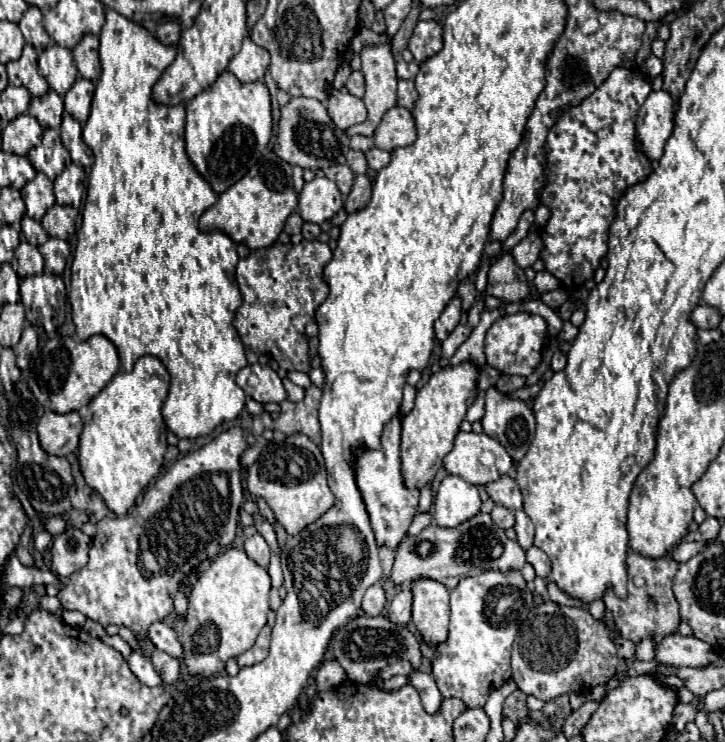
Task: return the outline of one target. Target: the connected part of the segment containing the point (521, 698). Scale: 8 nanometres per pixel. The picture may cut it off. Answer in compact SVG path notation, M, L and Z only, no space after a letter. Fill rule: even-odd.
M514 690L506 700L504 700L504 712L502 712L502 716L504 718L510 718L512 722L522 722L524 720L524 716L528 714L528 706L526 706L526 694L524 692L520 692L520 690Z

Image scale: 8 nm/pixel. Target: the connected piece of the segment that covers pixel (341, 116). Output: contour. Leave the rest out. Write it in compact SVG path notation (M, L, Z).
M332 90L330 98L328 98L328 116L340 130L346 132L350 126L362 124L366 120L368 112L360 98Z

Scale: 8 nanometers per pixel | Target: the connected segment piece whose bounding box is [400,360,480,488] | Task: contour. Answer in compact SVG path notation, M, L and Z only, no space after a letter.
M470 360L460 362L458 366L440 368L430 380L422 386L416 396L414 410L402 418L402 476L408 488L422 488L430 482L438 468L442 466L442 458L452 450L454 438L460 432L460 422L466 418L468 408L474 404L478 394L478 366Z

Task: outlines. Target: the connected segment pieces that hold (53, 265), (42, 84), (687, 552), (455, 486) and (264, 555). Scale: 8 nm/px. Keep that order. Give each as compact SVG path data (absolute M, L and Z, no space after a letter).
M48 238L40 244L40 254L44 256L44 268L48 274L62 274L70 256L70 244L60 238Z
M30 44L24 46L24 52L18 60L6 64L6 70L12 86L26 86L32 96L42 96L48 92L48 82L38 72L38 56Z
M680 542L680 546L672 552L676 562L684 562L690 560L692 556L696 556L696 552L700 552L700 548L704 548L702 542Z
M446 476L436 492L434 516L442 528L456 528L480 512L478 488L460 476Z
M256 532L254 536L250 536L250 538L246 538L246 540L244 540L244 550L246 550L246 554L248 554L256 564L260 564L260 566L268 568L270 548L268 548L266 540L264 540L258 532Z

